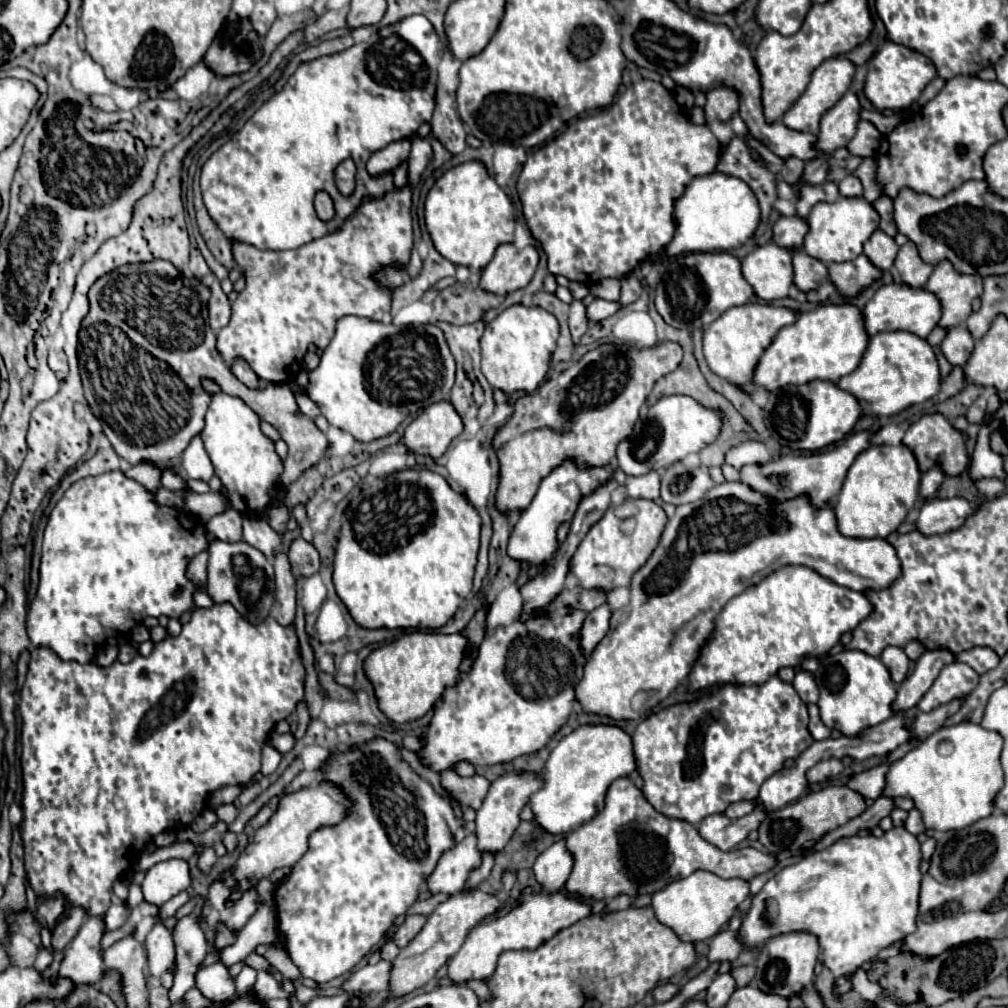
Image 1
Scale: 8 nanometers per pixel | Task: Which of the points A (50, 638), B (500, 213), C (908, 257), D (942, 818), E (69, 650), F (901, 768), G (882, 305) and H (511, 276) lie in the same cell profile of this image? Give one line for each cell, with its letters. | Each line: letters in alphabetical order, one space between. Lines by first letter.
A E
B
C
D F
G
H

